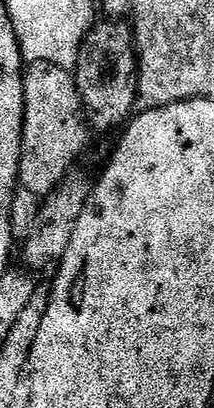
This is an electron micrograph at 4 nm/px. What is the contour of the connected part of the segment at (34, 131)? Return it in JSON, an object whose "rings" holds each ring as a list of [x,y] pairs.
{"rings":[[[33,64],[24,74],[24,140],[20,144],[19,187],[47,198],[69,175],[72,163],[88,144],[80,93],[69,69],[56,72],[56,64]]]}

